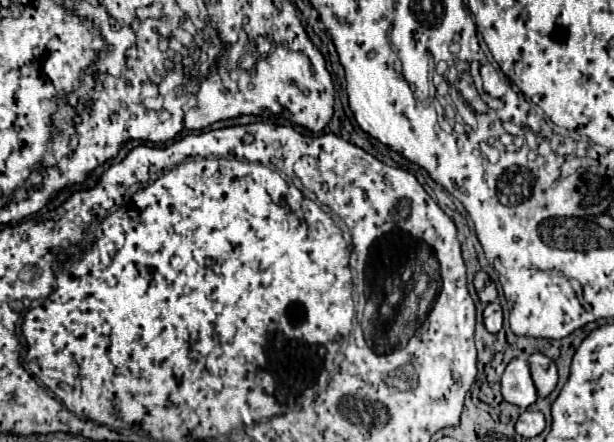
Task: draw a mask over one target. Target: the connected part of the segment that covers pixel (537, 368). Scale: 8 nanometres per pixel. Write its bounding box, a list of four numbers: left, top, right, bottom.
[528,352,558,398]

